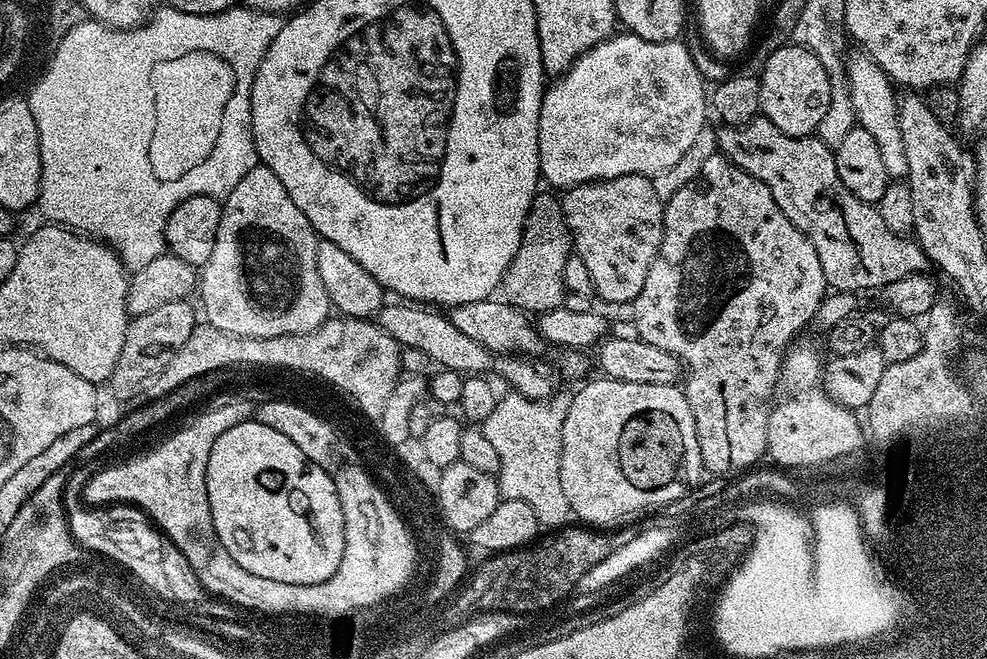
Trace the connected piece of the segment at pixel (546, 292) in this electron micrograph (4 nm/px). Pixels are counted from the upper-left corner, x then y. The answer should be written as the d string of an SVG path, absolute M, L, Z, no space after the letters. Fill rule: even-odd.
M537 191L532 200L520 245L502 281L503 299L525 314L539 314L563 305L566 289L562 274L566 271L566 258L574 255L574 241L560 201L548 192Z

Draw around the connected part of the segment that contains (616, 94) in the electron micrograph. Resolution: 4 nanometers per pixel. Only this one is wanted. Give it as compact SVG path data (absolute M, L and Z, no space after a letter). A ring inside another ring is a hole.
M613 34L600 44L595 44L592 48L587 48L584 53L582 53L581 56L579 56L579 58L577 58L577 60L570 65L567 72L563 73L563 75L561 75L559 78L553 79L556 80L553 82L553 84L551 81L550 87L547 89L547 91L545 91L544 97L542 98L542 106L540 107L540 117L538 118L538 154L540 155L540 175L545 181L549 180L549 182L553 184L553 186L551 185L553 189L560 188L559 190L567 190L573 188L574 186L578 186L579 184L589 184L595 180L620 178L626 174L638 174L639 176L656 178L656 175L658 175L659 172L670 171L671 168L674 167L675 164L678 163L679 160L682 159L683 156L695 146L696 139L699 138L700 131L702 131L704 128L704 115L709 115L710 100L706 95L706 88L704 92L704 76L702 73L700 73L700 68L698 65L696 65L696 60L694 57L692 57L691 50L684 45L685 41L683 39L678 39L667 40L666 42L646 42L646 38L638 38L637 36L631 34L623 34L624 36L620 35L621 34Z

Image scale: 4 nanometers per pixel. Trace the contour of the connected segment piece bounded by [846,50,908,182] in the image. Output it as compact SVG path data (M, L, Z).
M856 50L846 60L846 91L857 125L864 128L866 134L870 134L870 138L874 138L878 145L882 162L886 165L886 174L893 181L903 181L907 177L908 166L905 145L902 143L902 126L898 124L898 92L892 81L863 51Z

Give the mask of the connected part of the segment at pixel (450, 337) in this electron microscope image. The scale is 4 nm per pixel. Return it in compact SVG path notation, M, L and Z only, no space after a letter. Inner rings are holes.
M396 302L400 304L385 303L378 313L378 323L390 338L400 343L401 349L413 348L422 350L432 359L433 365L440 368L449 368L461 374L484 374L494 359L493 353L486 346L474 342L450 322L443 311L433 310L428 306L421 306L416 302Z

